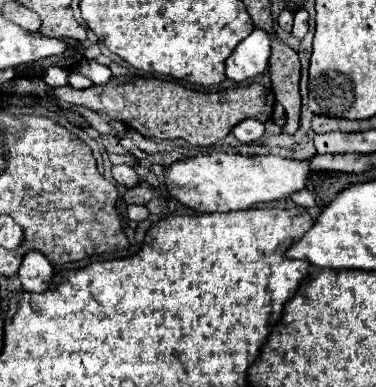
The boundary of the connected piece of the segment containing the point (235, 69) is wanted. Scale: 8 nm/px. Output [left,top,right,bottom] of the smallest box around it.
[227,28,269,82]

